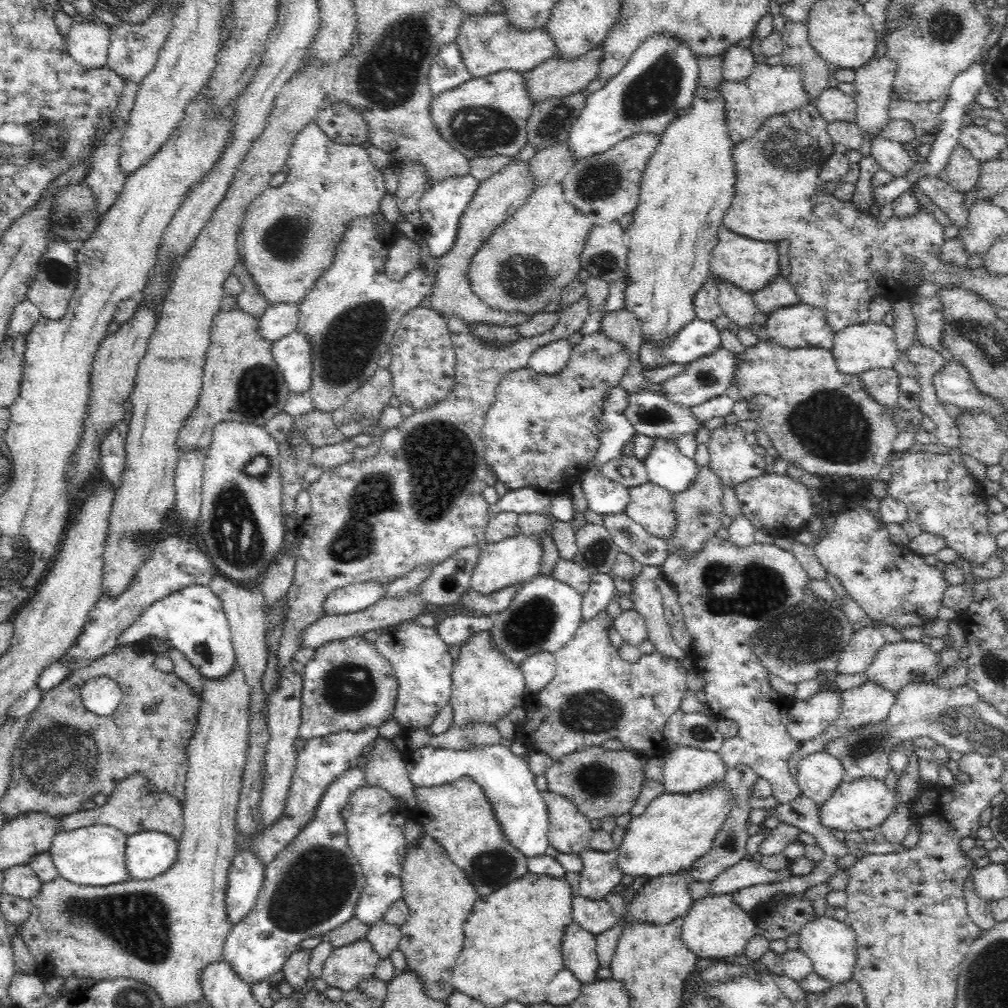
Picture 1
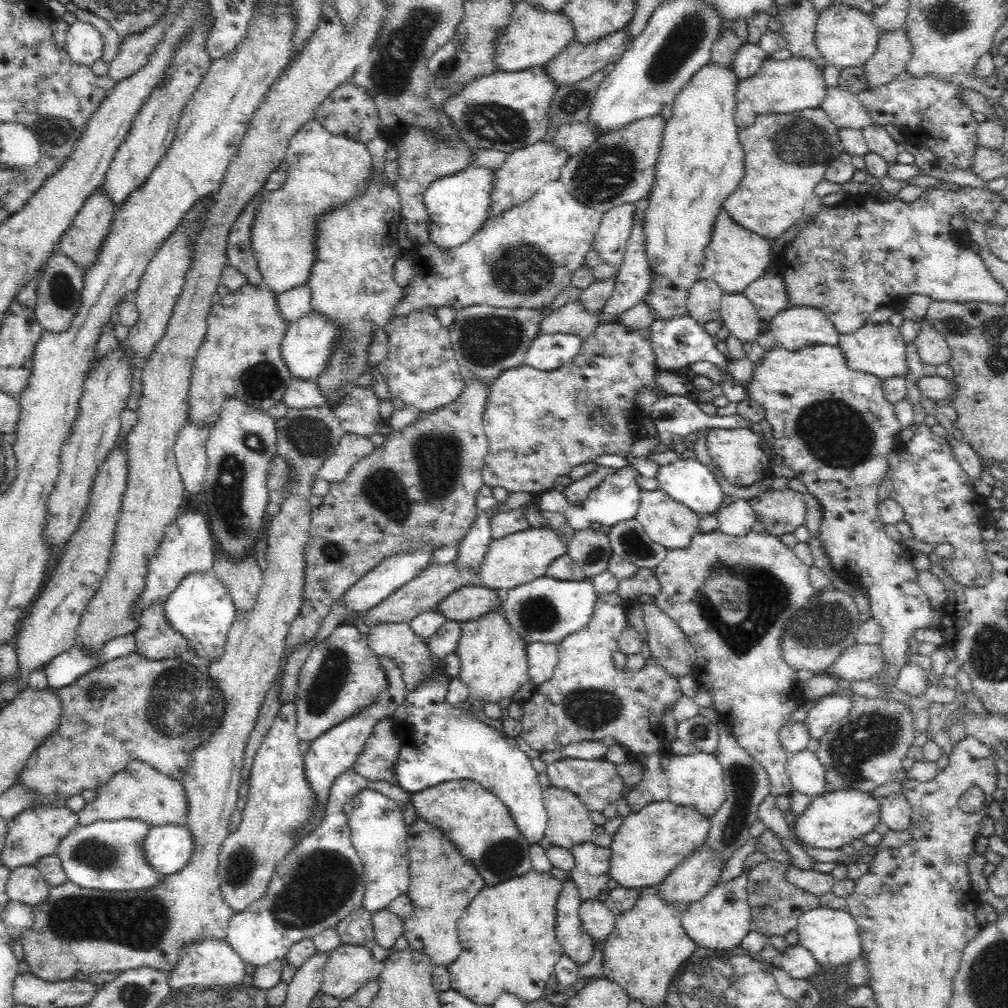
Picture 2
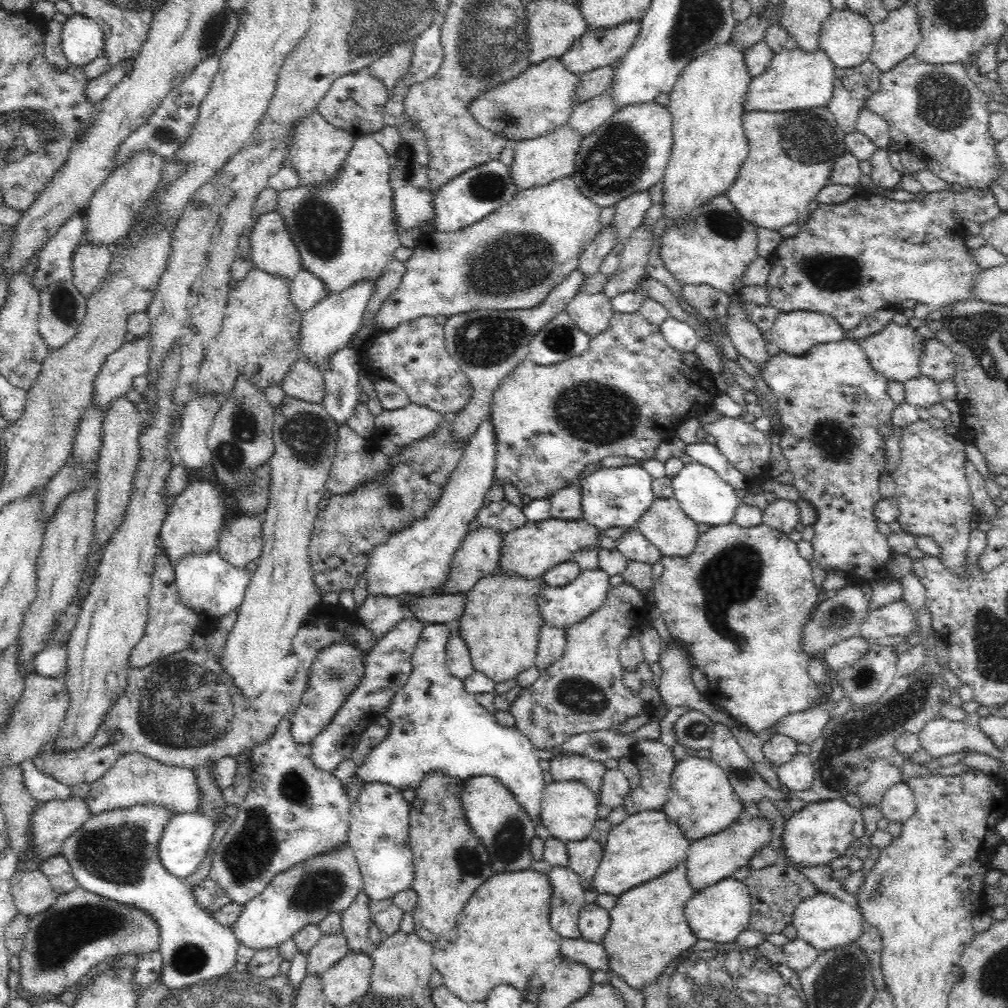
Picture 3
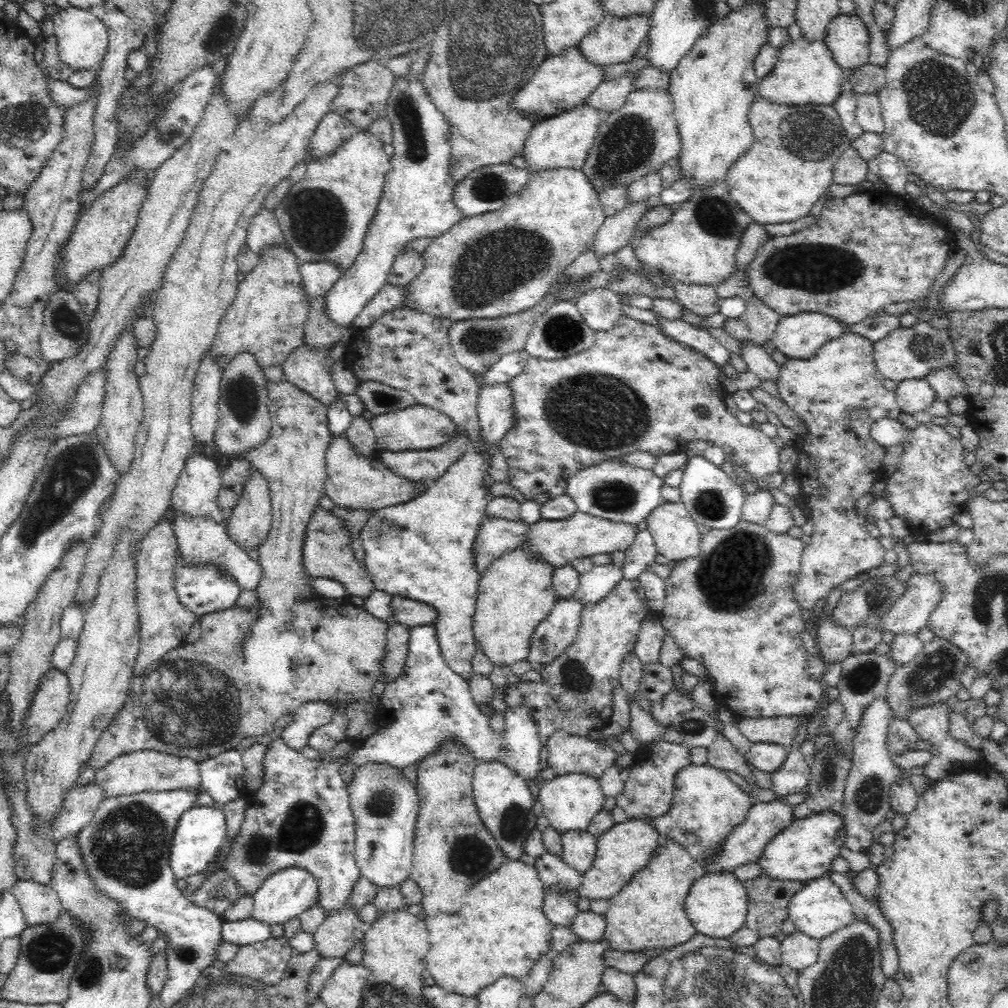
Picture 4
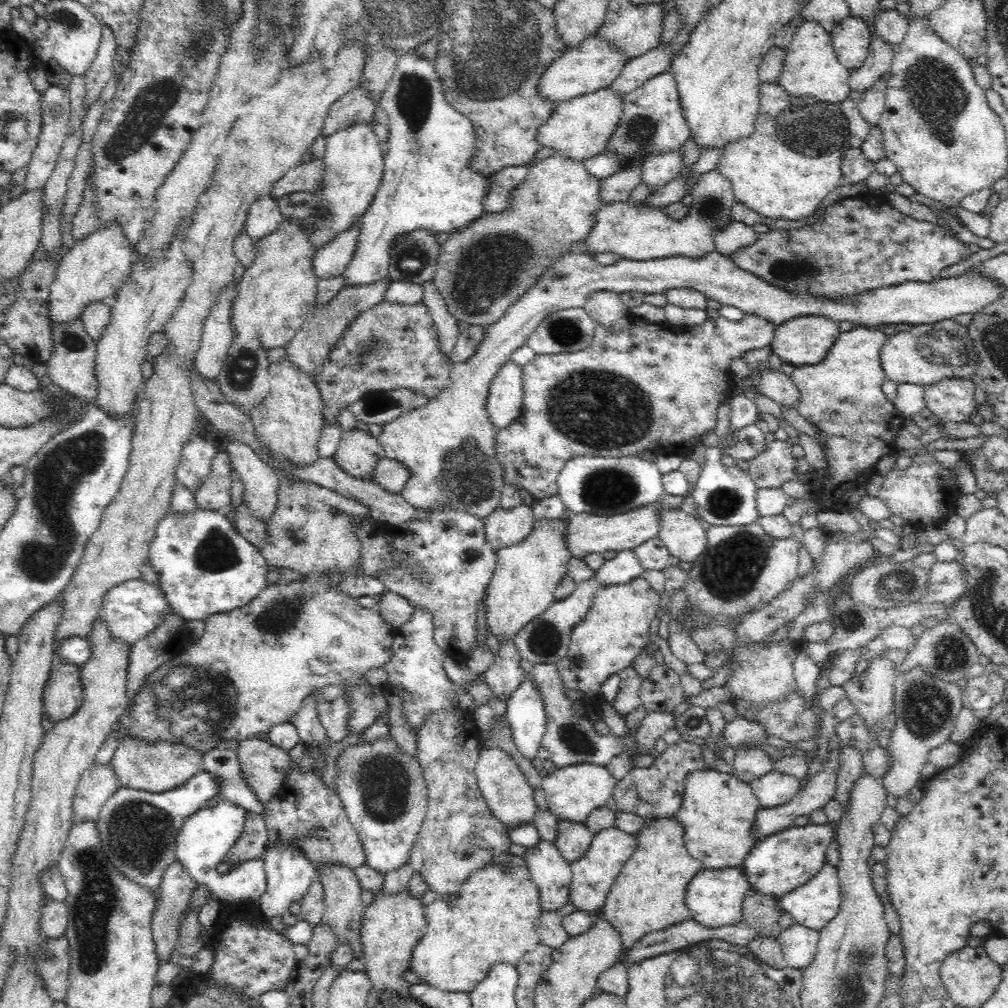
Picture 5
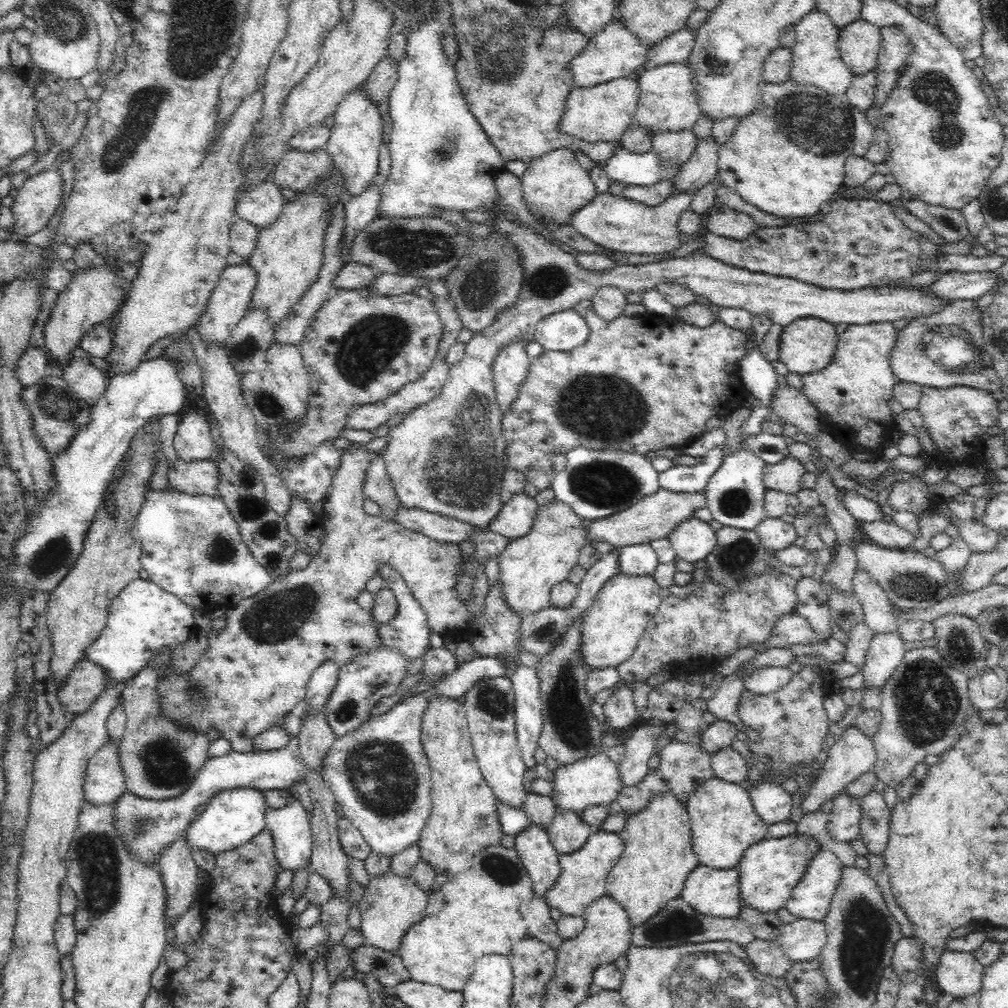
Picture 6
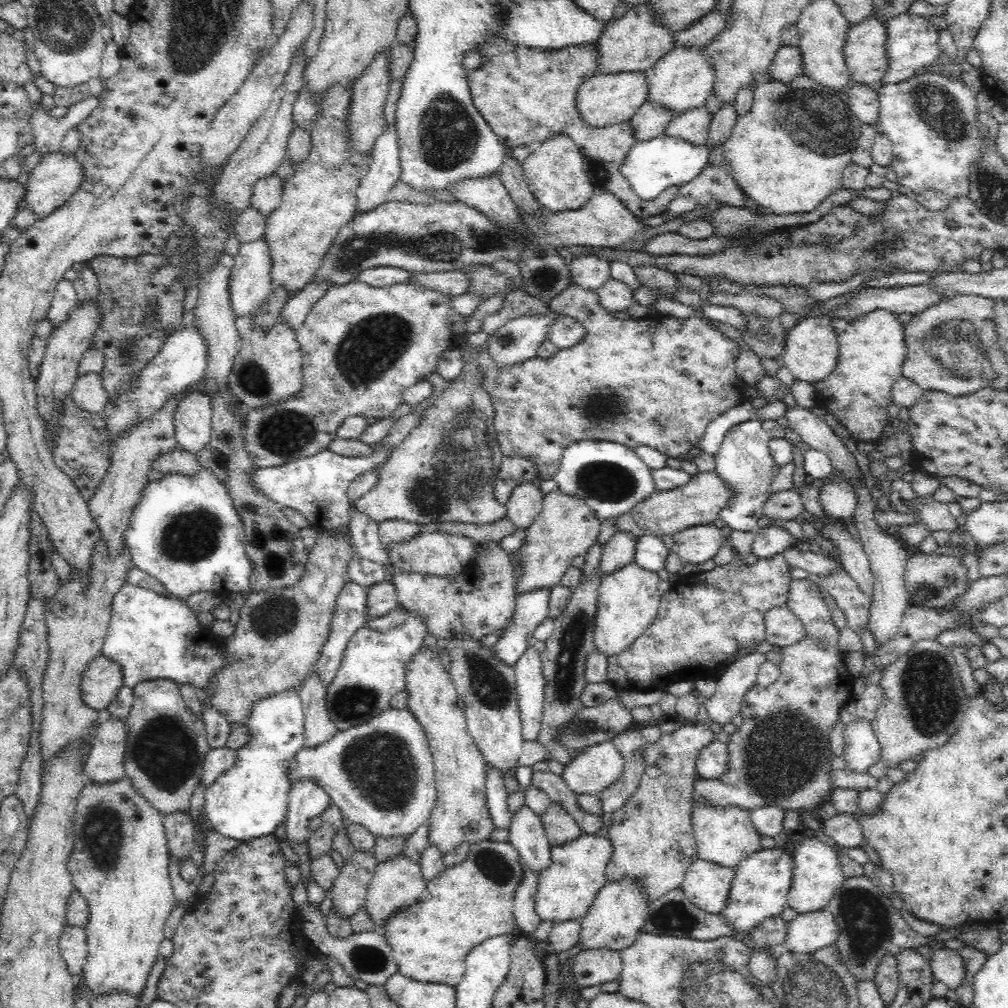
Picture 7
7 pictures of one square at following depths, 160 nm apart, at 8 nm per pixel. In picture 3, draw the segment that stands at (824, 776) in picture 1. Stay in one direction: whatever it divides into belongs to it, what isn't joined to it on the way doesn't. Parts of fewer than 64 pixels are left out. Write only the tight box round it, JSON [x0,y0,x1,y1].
[776,753,815,792]

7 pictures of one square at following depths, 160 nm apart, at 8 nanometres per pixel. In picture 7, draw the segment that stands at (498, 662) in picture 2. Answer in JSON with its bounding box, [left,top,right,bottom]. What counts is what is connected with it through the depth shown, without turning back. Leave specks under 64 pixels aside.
[515,488,601,596]

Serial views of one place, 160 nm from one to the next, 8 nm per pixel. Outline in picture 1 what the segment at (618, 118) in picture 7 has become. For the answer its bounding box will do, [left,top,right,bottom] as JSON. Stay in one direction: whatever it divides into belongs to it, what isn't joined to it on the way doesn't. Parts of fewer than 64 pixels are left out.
[430,162,534,326]

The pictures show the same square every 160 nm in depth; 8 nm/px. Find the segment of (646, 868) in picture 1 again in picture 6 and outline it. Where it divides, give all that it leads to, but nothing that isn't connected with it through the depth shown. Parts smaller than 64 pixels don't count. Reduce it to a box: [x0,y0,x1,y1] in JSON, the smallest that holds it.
[545,830,625,916]

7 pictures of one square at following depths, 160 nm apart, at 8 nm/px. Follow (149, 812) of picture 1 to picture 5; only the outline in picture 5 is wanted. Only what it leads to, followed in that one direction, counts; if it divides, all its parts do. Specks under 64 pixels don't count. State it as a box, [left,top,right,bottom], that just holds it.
[108,736,202,793]

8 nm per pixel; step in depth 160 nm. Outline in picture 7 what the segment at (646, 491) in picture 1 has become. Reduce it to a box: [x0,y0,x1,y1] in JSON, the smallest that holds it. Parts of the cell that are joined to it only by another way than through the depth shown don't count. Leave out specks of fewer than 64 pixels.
[672,524,724,564]

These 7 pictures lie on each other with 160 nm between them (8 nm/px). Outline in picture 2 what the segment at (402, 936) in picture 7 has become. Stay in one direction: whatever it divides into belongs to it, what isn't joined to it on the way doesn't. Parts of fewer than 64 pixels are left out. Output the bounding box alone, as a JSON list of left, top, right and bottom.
[448,868,563,1005]

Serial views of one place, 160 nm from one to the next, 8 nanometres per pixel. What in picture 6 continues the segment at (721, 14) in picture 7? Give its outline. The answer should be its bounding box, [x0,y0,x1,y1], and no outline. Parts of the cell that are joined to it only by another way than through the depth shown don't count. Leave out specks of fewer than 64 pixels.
[630,28,695,78]

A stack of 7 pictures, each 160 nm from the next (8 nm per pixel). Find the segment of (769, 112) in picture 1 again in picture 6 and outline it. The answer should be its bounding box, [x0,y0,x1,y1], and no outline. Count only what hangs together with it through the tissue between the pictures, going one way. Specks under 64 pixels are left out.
[788,9,855,98]

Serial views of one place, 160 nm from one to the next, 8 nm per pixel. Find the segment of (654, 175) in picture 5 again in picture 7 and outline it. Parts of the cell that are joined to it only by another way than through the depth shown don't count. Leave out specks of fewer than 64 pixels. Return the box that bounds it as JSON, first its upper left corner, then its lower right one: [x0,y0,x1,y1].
[664,107,711,148]

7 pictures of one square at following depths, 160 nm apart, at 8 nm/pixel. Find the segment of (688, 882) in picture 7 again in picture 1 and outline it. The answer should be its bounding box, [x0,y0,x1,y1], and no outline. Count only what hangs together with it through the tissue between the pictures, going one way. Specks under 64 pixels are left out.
[681,895,756,961]

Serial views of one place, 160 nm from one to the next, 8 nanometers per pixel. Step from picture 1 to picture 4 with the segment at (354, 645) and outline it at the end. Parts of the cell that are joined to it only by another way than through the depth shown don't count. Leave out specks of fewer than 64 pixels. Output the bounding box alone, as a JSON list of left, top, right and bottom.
[281,701,336,751]

